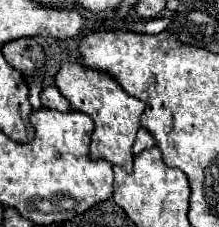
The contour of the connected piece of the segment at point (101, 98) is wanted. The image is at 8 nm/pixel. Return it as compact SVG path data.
M65 62L61 66L61 70L57 72L55 80L57 80L59 92L71 102L71 108L89 114L95 122L95 130L91 134L89 158L91 160L107 160L111 164L121 166L125 172L131 172L133 170L131 168L133 166L131 148L135 142L135 134L141 128L139 116L145 110L145 102L123 92L123 88L109 74L101 74L97 70L87 70L79 62L75 62L75 64Z

